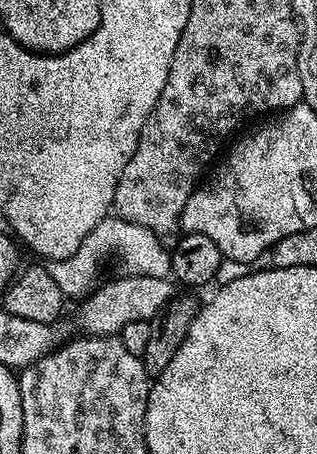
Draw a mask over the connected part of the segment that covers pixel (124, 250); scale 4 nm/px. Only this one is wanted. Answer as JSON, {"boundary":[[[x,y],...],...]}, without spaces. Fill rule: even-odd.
{"boundary":[[[108,215],[85,235],[81,247],[73,251],[69,259],[52,261],[47,265],[49,275],[53,275],[53,280],[57,282],[57,287],[61,287],[64,298],[82,298],[91,292],[96,284],[95,276],[99,273],[99,264],[103,257],[111,257],[116,253],[119,261],[124,265],[126,272],[130,275],[153,275],[154,277],[171,277],[171,249],[163,246],[164,238],[158,233],[149,231],[149,227],[134,225],[124,221],[118,215]]]}

